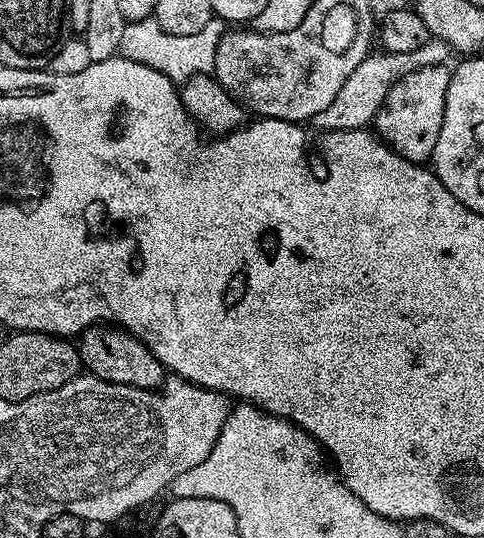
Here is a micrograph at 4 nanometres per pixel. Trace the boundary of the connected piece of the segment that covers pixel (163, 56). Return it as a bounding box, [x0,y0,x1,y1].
[119,16,225,84]

